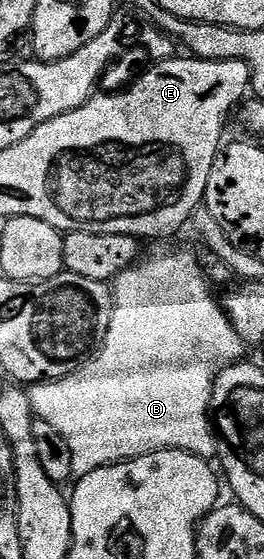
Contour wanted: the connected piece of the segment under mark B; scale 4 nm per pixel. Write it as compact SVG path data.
M191 251L182 252L185 253L172 253L169 257L152 257L149 261L141 260L130 266L126 272L119 273L112 289L110 331L106 331L103 345L96 350L91 359L85 361L70 375L59 377L57 381L40 381L27 390L26 401L31 412L33 409L33 414L36 417L46 419L46 423L51 423L65 437L66 443L70 443L70 456L74 459L74 474L77 478L86 476L90 471L98 471L107 465L116 465L120 461L129 461L134 457L146 455L148 452L157 452L159 449L181 449L205 459L217 456L218 438L210 420L212 388L216 382L216 376L227 365L234 365L238 361L245 360L246 343L240 338L238 331L224 314L223 304L218 300L218 297L212 294L214 292L213 286L209 284L202 270L199 269L194 253Z

